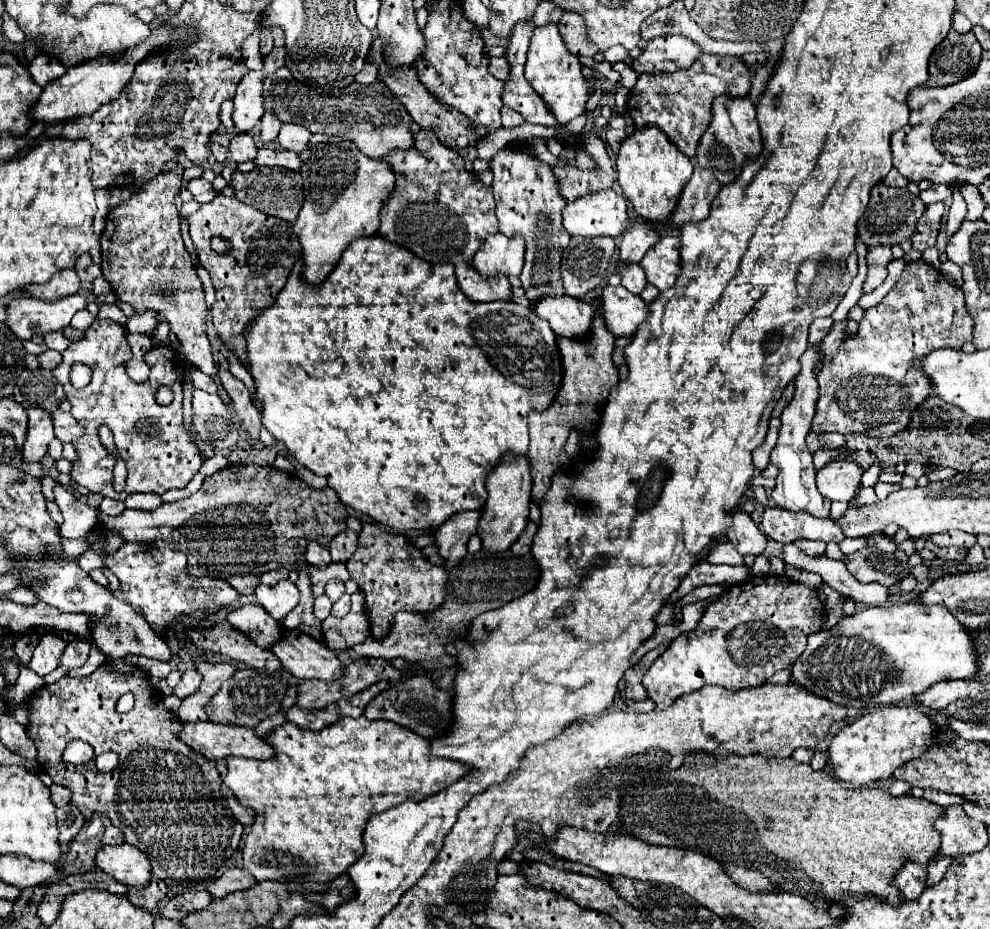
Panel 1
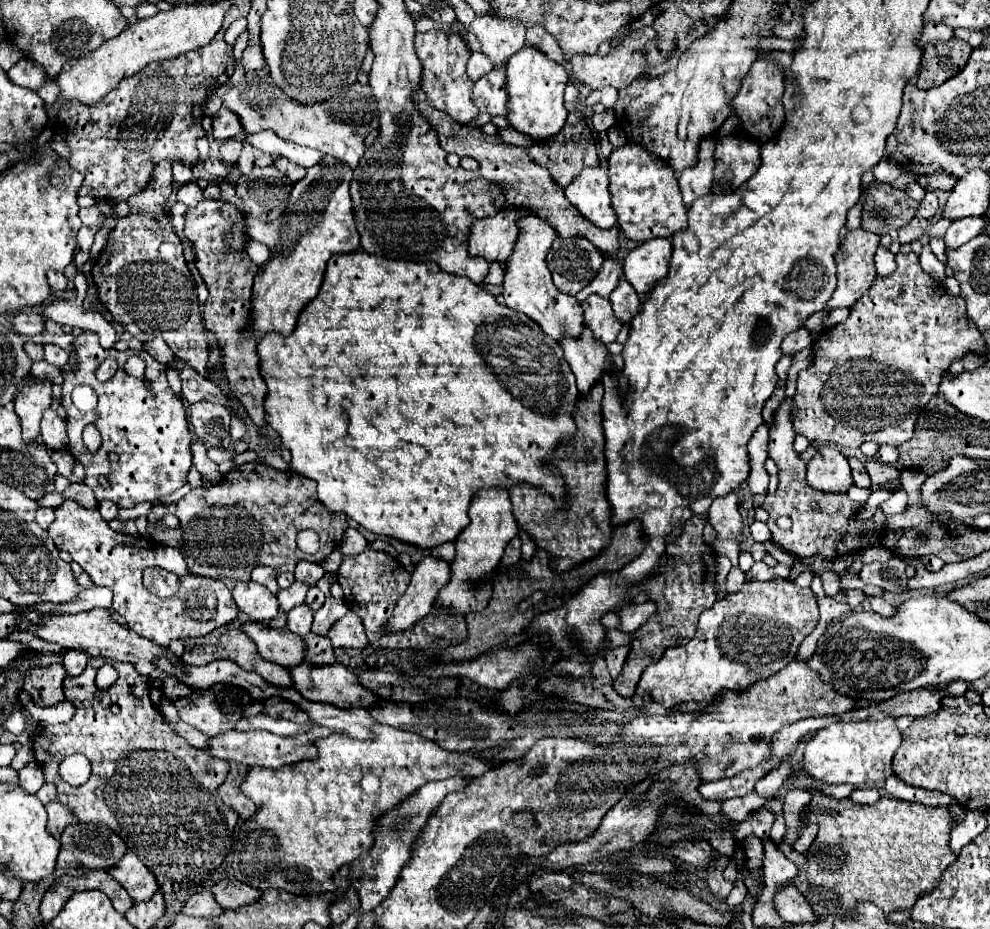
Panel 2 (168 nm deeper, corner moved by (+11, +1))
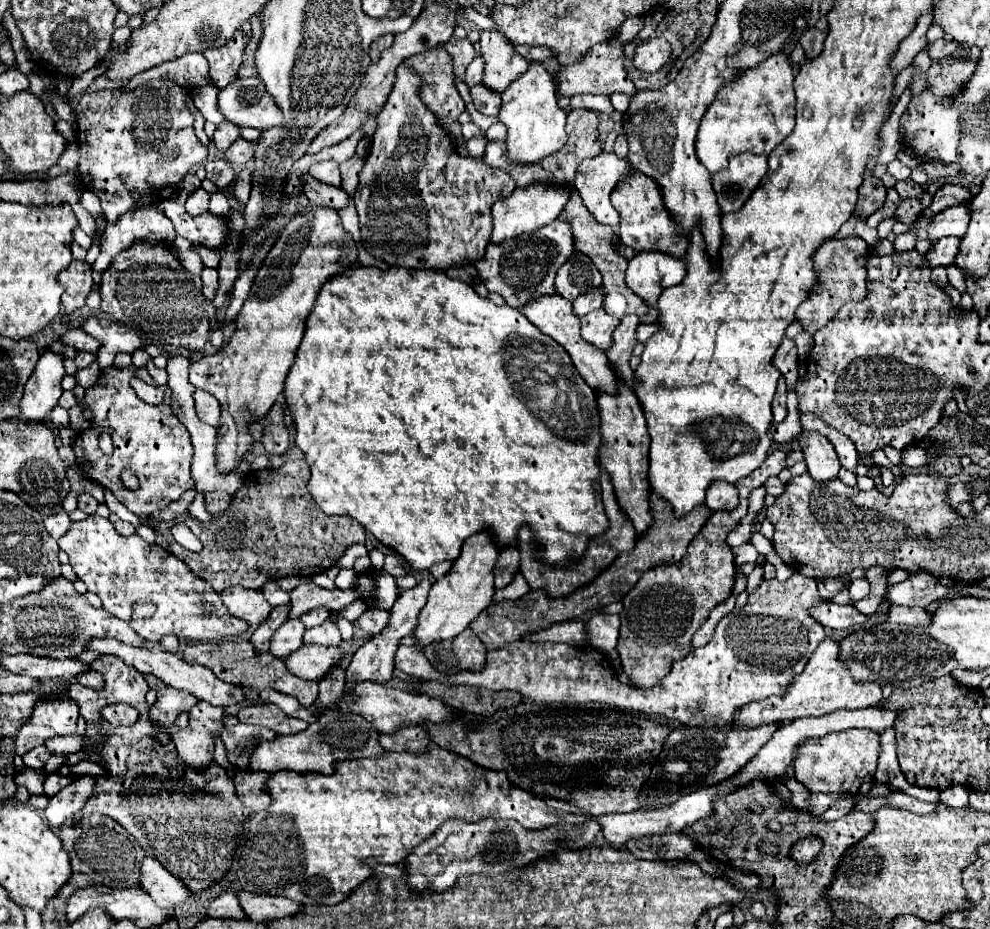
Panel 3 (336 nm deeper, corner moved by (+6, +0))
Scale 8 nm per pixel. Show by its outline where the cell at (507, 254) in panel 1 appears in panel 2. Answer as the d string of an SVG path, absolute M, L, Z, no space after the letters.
M506 208L492 218L478 220L470 228L470 256L482 256L488 262L504 264L512 254L518 238L516 220L524 214L524 208Z

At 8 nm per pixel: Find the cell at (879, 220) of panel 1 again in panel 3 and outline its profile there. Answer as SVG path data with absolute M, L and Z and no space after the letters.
M923 193L917 199L901 199L897 205L897 211L895 211L895 219L901 223L907 223L907 225L913 225L917 221L917 217L923 213L923 209L929 207L929 203L931 203L931 195L927 195L927 193Z

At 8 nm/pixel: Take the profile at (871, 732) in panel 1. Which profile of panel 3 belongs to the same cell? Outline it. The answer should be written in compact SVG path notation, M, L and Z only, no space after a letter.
M849 729L849 731L829 733L821 739L809 739L797 745L793 771L795 771L795 779L803 783L811 793L857 793L861 783L871 781L871 775L875 773L877 757L879 757L879 733L873 733L869 729Z

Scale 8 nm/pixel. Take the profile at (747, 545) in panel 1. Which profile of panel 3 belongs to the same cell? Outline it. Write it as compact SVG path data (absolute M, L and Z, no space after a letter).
M713 481L707 489L705 503L713 511L731 511L737 507L737 489L727 481Z

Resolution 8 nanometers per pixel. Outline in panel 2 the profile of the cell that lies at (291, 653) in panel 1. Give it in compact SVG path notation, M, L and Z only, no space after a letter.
M302 660L300 664L288 668L292 680L294 680L294 688L306 698L306 700L312 700L312 702L326 702L326 704L334 704L338 708L348 708L348 706L368 706L368 704L374 704L376 700L380 700L376 694L368 692L358 676L348 670L346 666L342 666L340 662L334 662L334 664L310 664L308 660Z

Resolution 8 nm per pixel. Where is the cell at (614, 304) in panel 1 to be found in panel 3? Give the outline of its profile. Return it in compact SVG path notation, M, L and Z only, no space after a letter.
M597 309L597 311L581 317L581 337L587 343L595 345L597 349L607 351L611 345L611 335L617 325L619 325L619 321L615 317L609 317L605 313L605 309Z

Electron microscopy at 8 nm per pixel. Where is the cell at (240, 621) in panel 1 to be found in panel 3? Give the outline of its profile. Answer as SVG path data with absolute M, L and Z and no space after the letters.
M303 645L289 657L285 663L287 669L307 681L321 681L329 675L333 667L339 667L345 659L341 647L323 647L323 645Z

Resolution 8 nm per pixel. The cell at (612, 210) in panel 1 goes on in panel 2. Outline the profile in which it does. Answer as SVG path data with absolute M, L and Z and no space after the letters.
M586 168L564 188L568 202L594 226L612 228L618 218L612 208L612 194L608 190L608 172L604 168Z

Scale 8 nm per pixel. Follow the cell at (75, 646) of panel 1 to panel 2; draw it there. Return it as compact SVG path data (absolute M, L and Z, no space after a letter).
M66 650L64 656L62 656L62 664L64 664L66 672L72 674L72 676L80 676L86 668L86 662L88 662L88 656L84 656L84 652Z

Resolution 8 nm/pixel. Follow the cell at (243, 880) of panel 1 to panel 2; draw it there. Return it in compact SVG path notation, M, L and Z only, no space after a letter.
M224 878L218 884L214 884L210 888L214 900L222 906L222 908L238 908L244 904L252 904L260 898L260 890L236 880L236 878Z

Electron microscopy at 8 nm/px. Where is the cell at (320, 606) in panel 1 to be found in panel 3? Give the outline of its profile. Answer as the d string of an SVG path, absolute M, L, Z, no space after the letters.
M291 619L285 621L271 639L271 647L269 653L281 661L285 661L293 651L297 651L297 647L301 647L301 637L305 633L305 627L301 625L301 619Z

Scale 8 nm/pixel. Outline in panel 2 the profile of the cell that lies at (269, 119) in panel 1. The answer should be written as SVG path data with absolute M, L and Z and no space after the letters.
M244 142L244 148L242 148L242 154L240 154L240 160L238 160L238 168L242 170L242 174L248 174L254 166L254 148L250 142Z

